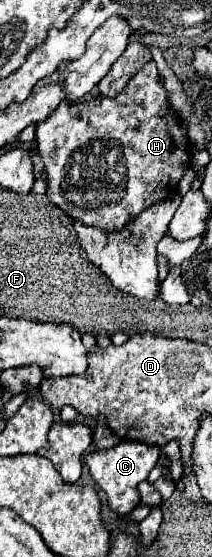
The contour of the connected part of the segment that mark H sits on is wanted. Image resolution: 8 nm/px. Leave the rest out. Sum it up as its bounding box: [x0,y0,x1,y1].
[36,60,192,230]

